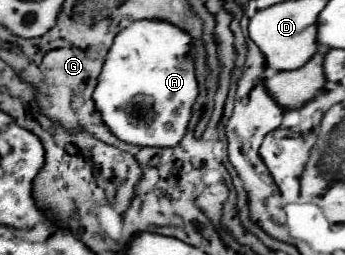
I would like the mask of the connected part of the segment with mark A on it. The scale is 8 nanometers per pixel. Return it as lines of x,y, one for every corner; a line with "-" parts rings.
141,19
133,21
125,27
113,41
97,89
93,93
97,111
103,117
103,123
117,135
121,141
139,145
139,147
175,147
187,133
187,125
191,119
191,107
199,95
199,85
195,77
195,61
193,61
193,37
177,25
169,25
169,21
161,19

